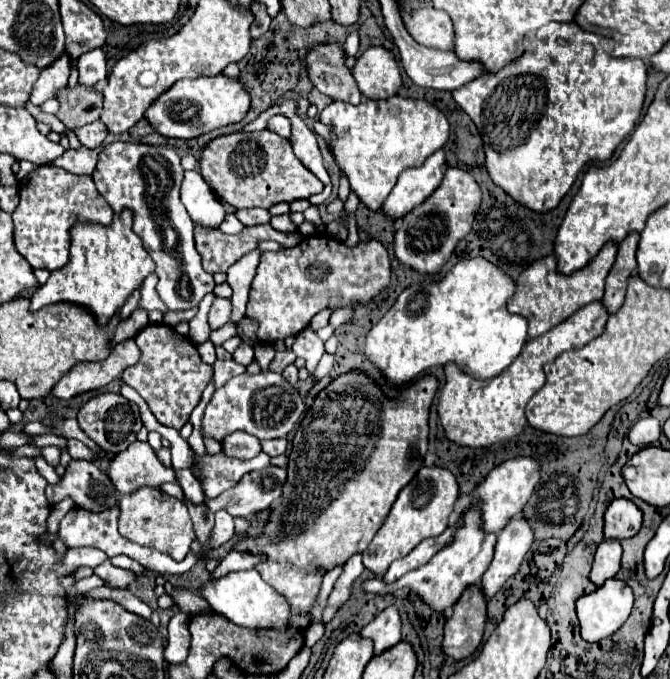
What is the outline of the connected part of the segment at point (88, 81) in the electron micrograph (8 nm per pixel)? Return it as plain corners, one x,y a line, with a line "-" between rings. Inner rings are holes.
95,48
95,50
79,56
77,58
77,70
79,70
79,82
83,82
85,86
95,86
99,80
103,80
107,74
103,50

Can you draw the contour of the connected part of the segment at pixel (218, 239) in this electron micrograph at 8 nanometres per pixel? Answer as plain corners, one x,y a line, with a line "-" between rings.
270,223
259,224
259,226
247,227
247,230
243,230
241,234
223,234
221,230
215,230
215,228
203,228
203,226
195,226
195,244
197,244
197,252
201,254
203,258
203,270
209,272
209,274
215,274
215,272
227,272
229,266
233,266
241,256
249,254
251,250
255,250
257,242
259,240
272,240
279,244
283,244
285,248
293,248
295,244
299,244
303,240
303,234
301,232
277,232

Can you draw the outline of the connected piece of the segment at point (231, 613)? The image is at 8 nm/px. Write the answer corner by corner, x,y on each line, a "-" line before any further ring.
245,570
245,572
229,572
227,576
219,580
211,580
203,586
203,598
211,604
211,608
231,620
237,626
251,628
251,630
277,630
285,632
291,624
291,606
287,604
287,598
279,594
275,588
271,588
257,570

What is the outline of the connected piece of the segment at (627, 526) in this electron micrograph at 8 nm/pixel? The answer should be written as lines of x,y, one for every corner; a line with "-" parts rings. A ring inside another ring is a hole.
617,498
605,512
605,538
623,540
639,532
643,524
643,512
627,498

